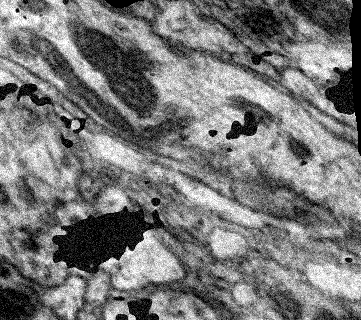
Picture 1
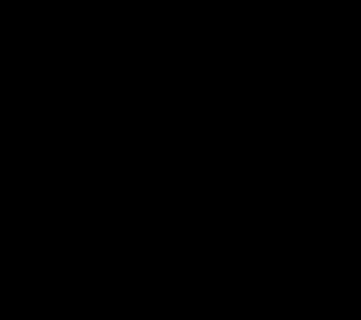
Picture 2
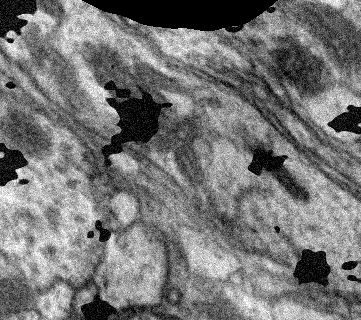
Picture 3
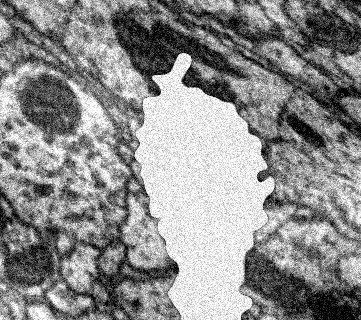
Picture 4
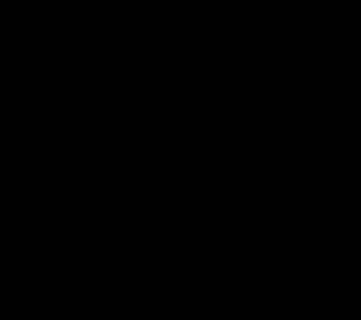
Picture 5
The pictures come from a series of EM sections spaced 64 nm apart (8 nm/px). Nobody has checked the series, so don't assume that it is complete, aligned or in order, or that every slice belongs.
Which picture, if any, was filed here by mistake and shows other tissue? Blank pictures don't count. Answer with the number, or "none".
none

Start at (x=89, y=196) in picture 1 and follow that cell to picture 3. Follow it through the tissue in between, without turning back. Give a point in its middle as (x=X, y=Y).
(x=103, y=185)

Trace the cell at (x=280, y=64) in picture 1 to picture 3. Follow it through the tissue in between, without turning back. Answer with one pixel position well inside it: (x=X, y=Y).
(x=276, y=88)

